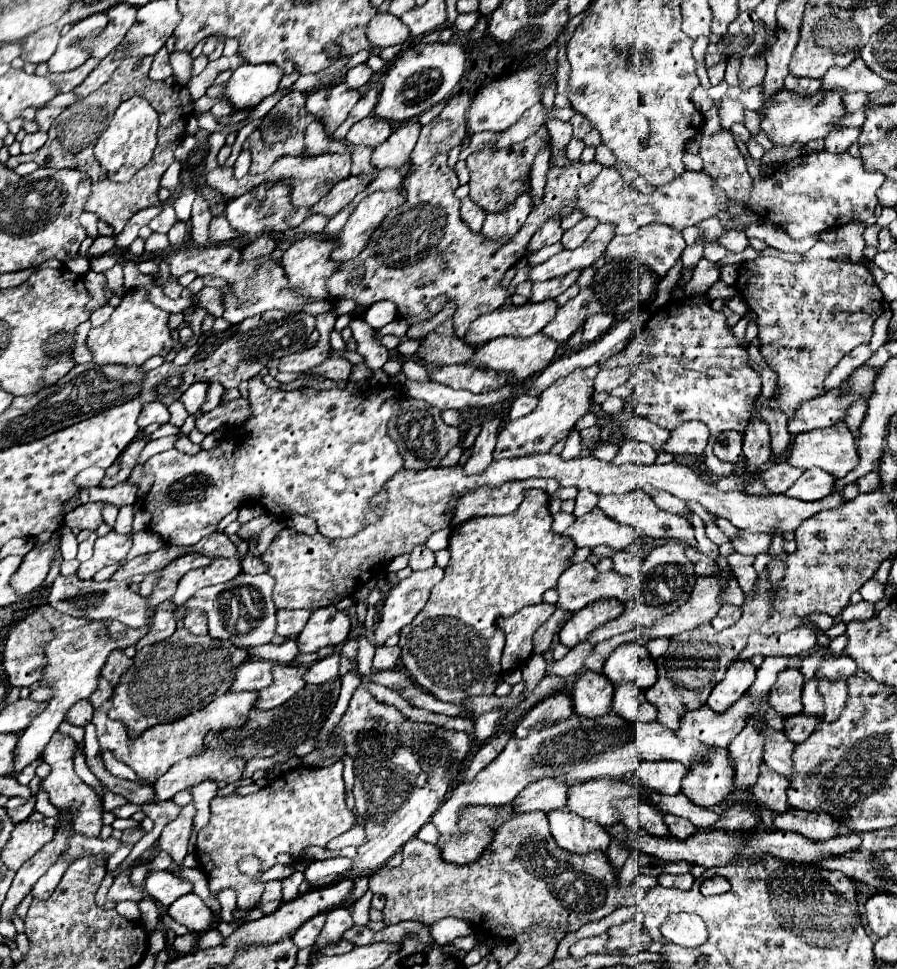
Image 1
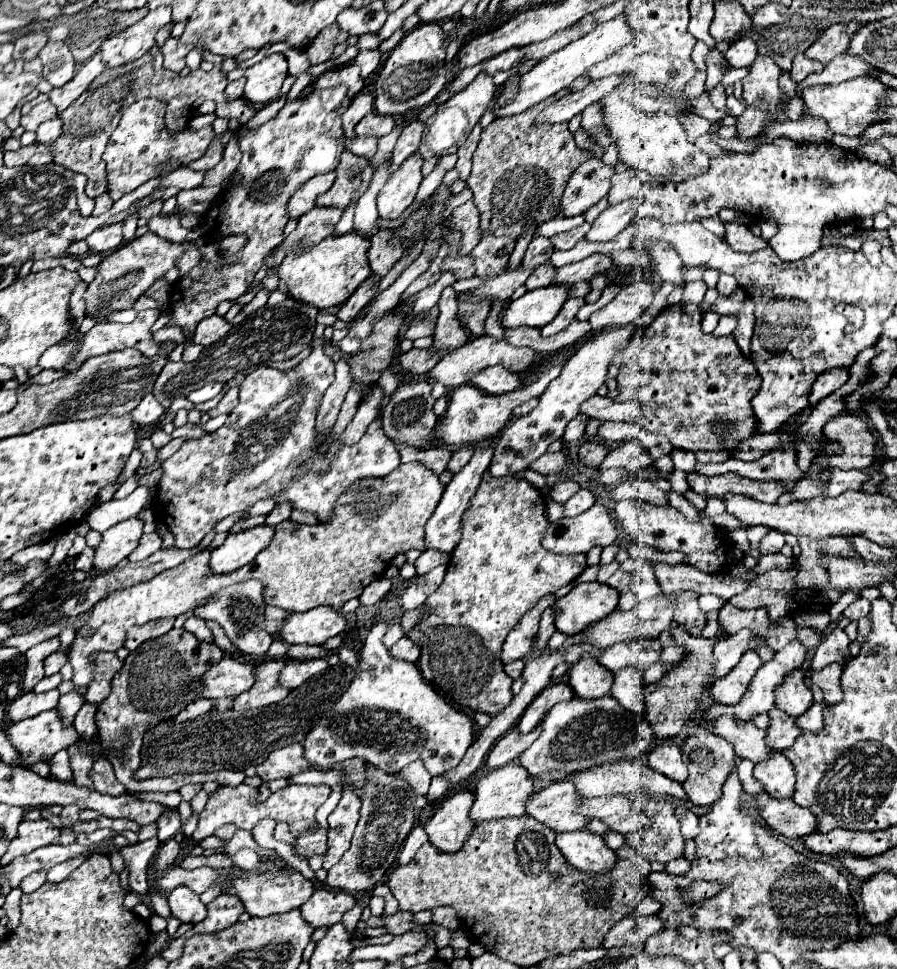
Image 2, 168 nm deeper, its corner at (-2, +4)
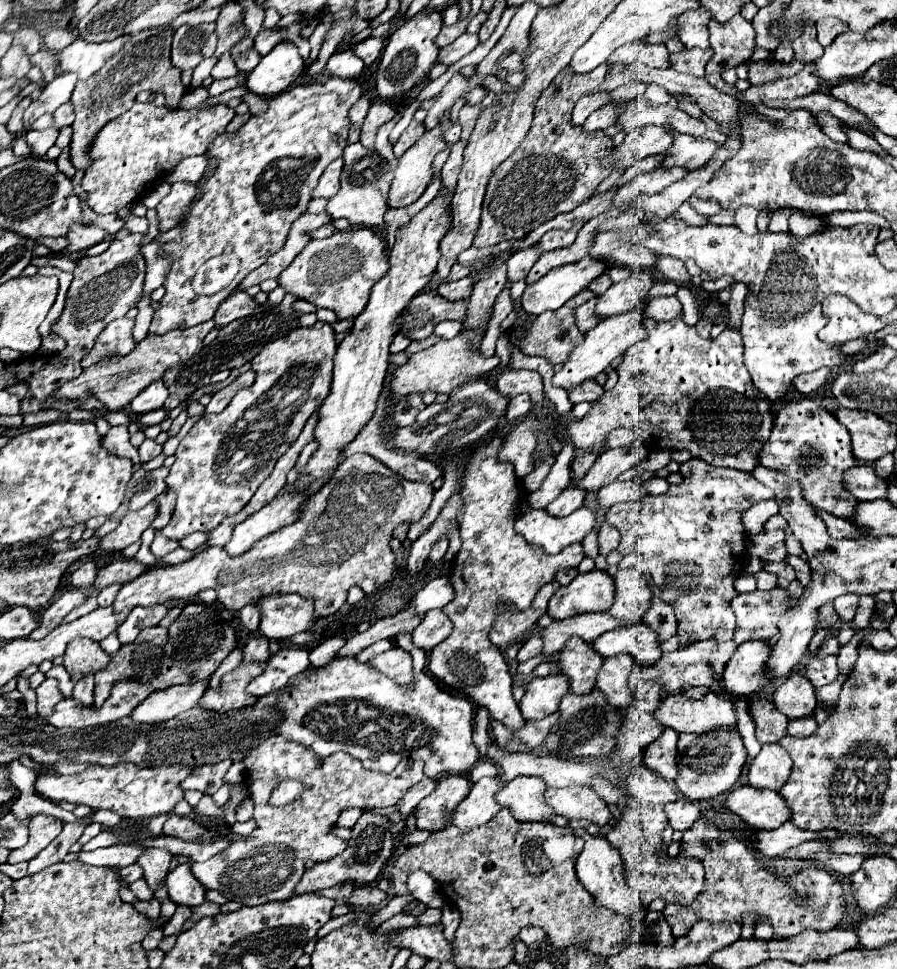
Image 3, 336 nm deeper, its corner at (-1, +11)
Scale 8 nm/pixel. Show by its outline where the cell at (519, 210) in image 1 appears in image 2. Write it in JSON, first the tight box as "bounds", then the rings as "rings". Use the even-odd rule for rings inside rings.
{"bounds":[472,234,514,278],"rings":[[[484,234],[480,244],[472,250],[476,276],[478,278],[500,276],[506,270],[512,250],[514,250],[514,242],[508,240],[506,236],[496,238],[492,234]]]}

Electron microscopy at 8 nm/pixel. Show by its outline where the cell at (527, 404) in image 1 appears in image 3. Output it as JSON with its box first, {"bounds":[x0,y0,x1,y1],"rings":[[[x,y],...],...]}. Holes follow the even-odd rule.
{"bounds":[505,393,531,421],"rings":[[[523,393],[523,395],[517,395],[517,397],[513,397],[513,399],[509,401],[509,409],[507,409],[505,417],[507,417],[509,421],[513,421],[513,419],[517,419],[517,417],[523,417],[529,409],[531,409],[531,397]]]}

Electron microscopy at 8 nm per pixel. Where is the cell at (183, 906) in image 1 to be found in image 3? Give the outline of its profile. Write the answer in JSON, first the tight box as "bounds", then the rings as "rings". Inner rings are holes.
{"bounds":[167,863,207,907],"rings":[[[189,863],[179,865],[167,875],[167,889],[169,889],[169,899],[175,905],[187,905],[187,907],[201,905],[205,901],[205,891],[207,891],[193,877]]]}

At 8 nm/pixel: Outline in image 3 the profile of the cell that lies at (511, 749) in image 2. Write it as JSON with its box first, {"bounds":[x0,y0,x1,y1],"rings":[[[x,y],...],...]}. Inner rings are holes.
{"bounds":[511,711,559,749],"rings":[[[559,711],[557,713],[551,713],[539,721],[527,721],[523,725],[523,729],[517,729],[513,731],[513,739],[511,741],[519,741],[523,745],[527,745],[529,749],[535,749],[541,745],[543,737],[549,733],[549,729],[553,727],[553,723],[559,719]]]}

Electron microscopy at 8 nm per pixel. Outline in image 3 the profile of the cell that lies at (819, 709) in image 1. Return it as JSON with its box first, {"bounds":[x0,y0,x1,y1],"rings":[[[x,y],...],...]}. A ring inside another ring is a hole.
{"bounds":[787,717,817,737],"rings":[[[801,717],[801,719],[793,719],[787,725],[787,733],[795,735],[795,737],[809,737],[811,733],[815,733],[817,723],[813,717]]]}

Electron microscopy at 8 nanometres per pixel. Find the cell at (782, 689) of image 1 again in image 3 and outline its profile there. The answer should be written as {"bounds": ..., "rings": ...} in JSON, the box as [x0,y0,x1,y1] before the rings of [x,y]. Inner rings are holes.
{"bounds":[773,673,817,719],"rings":[[[791,673],[773,695],[775,707],[789,719],[809,717],[815,711],[817,699],[811,681],[799,673]]]}

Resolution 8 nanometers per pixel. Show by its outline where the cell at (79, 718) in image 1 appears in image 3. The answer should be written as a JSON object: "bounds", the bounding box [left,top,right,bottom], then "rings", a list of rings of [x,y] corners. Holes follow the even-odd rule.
{"bounds":[63,639,111,681],"rings":[[[75,639],[67,645],[63,655],[65,669],[73,681],[79,681],[87,675],[95,675],[103,667],[109,665],[111,655],[107,655],[97,641],[91,639]]]}

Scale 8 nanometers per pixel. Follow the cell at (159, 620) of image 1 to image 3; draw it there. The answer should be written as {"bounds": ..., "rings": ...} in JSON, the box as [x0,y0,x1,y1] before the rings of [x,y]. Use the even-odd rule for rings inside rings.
{"bounds":[117,605,167,643],"rings":[[[153,605],[149,609],[145,607],[135,607],[127,619],[117,627],[117,635],[121,643],[131,643],[145,627],[155,627],[159,625],[159,621],[167,615],[167,607],[165,605]]]}

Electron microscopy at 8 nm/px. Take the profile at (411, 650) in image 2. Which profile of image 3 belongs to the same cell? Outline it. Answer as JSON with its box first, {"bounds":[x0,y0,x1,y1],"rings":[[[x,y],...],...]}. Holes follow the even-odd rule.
{"bounds":[411,609,451,651],"rings":[[[433,609],[423,617],[419,627],[411,633],[413,637],[411,641],[415,647],[431,651],[437,643],[447,639],[449,633],[451,633],[451,621],[447,619],[447,615],[441,609]]]}

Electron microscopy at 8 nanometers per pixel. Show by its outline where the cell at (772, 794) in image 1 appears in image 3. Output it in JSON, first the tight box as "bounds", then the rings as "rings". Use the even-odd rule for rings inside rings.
{"bounds":[749,745,791,791],"rings":[[[763,745],[761,753],[753,759],[749,767],[749,785],[759,789],[779,791],[791,773],[791,757],[779,745]]]}

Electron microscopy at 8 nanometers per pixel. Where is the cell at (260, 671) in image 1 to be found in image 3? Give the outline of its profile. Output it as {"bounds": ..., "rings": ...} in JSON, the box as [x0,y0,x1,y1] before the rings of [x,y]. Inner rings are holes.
{"bounds":[131,679,209,723],"rings":[[[209,679],[195,681],[191,685],[175,685],[163,691],[151,693],[133,713],[131,717],[137,723],[161,723],[167,721],[181,711],[187,711],[195,707],[201,699],[201,695],[207,691]]]}

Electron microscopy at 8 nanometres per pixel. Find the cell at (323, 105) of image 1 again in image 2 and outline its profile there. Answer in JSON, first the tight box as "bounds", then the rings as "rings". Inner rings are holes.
{"bounds":[314,64,364,96],"rings":[[[346,64],[346,66],[332,68],[332,70],[324,72],[314,82],[314,88],[316,90],[324,90],[324,88],[338,86],[338,84],[346,84],[348,86],[348,94],[356,96],[364,88],[364,80],[360,78],[360,68],[356,68],[356,64]]]}

